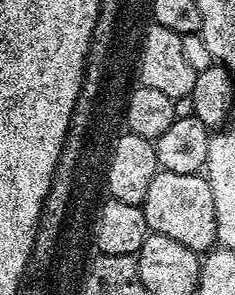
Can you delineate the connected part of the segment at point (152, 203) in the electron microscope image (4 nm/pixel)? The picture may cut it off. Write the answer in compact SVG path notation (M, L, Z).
M158 171L157 176L151 178L147 198L140 205L150 233L171 238L198 254L208 253L217 244L215 198L211 198L211 186L204 175Z

